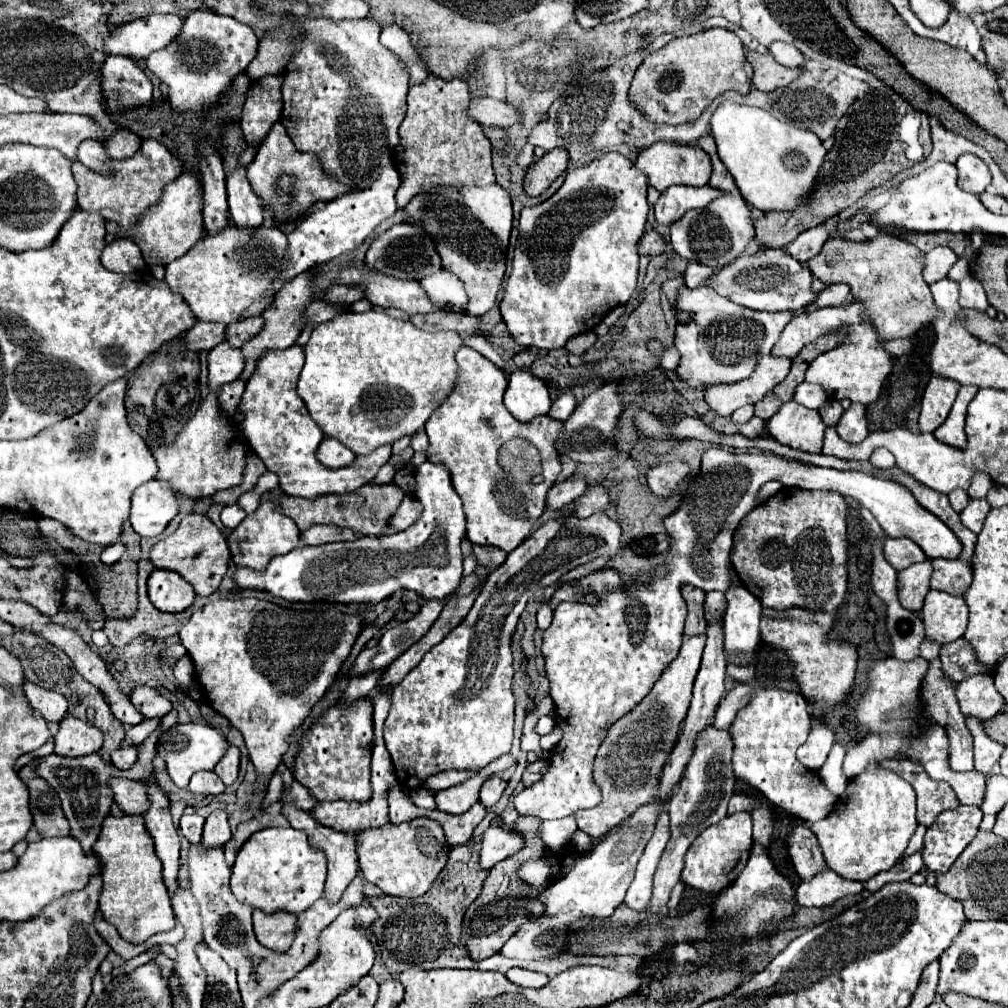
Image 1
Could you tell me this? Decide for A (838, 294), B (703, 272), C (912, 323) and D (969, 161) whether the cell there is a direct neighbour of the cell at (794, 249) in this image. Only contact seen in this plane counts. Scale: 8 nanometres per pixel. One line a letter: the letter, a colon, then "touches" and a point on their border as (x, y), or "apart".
A: apart
B: apart
C: touches (820, 250)
D: apart

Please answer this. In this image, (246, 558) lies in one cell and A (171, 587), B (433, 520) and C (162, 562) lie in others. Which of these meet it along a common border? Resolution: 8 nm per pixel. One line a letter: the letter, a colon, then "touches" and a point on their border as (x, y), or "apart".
A: apart
B: touches (269, 562)
C: touches (228, 547)

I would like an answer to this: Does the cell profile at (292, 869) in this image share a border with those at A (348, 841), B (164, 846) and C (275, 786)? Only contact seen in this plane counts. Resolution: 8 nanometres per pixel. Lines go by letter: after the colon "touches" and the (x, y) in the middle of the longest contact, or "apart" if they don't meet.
A: touches (317, 851)
B: apart
C: apart

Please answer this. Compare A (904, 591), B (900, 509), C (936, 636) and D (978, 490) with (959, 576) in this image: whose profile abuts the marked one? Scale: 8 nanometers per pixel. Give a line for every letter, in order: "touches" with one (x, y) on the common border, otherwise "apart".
A: touches (931, 574)
B: touches (945, 558)
C: touches (946, 591)
D: apart

